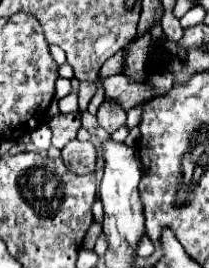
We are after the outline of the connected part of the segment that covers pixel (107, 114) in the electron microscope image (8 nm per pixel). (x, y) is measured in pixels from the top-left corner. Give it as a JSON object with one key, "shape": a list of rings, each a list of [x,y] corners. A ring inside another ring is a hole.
{"shape":[[[105,99],[97,111],[97,119],[99,125],[107,131],[107,133],[115,133],[127,119],[127,111],[123,107],[117,107],[117,103]]]}

